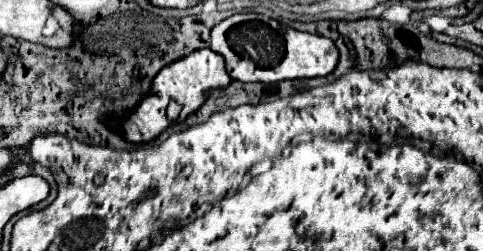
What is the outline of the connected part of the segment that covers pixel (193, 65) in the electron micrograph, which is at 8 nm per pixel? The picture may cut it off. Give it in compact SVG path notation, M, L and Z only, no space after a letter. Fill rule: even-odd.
M210 48L204 50L196 50L172 64L168 64L166 68L162 68L156 78L152 80L152 88L150 94L140 100L140 104L136 106L136 110L126 112L124 116L112 116L106 120L106 126L114 132L118 132L124 140L130 142L150 142L154 140L158 134L162 134L168 128L168 120L166 120L166 106L170 104L170 100L176 100L182 106L180 112L180 120L184 120L188 114L196 112L202 104L204 104L204 92L206 90L214 90L214 88L226 88L230 84L230 76L224 68L224 58L216 52L212 52Z

